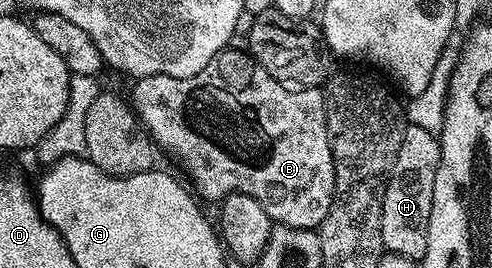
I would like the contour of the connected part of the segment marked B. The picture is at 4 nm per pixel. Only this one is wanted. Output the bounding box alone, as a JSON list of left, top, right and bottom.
[131,49,335,231]

